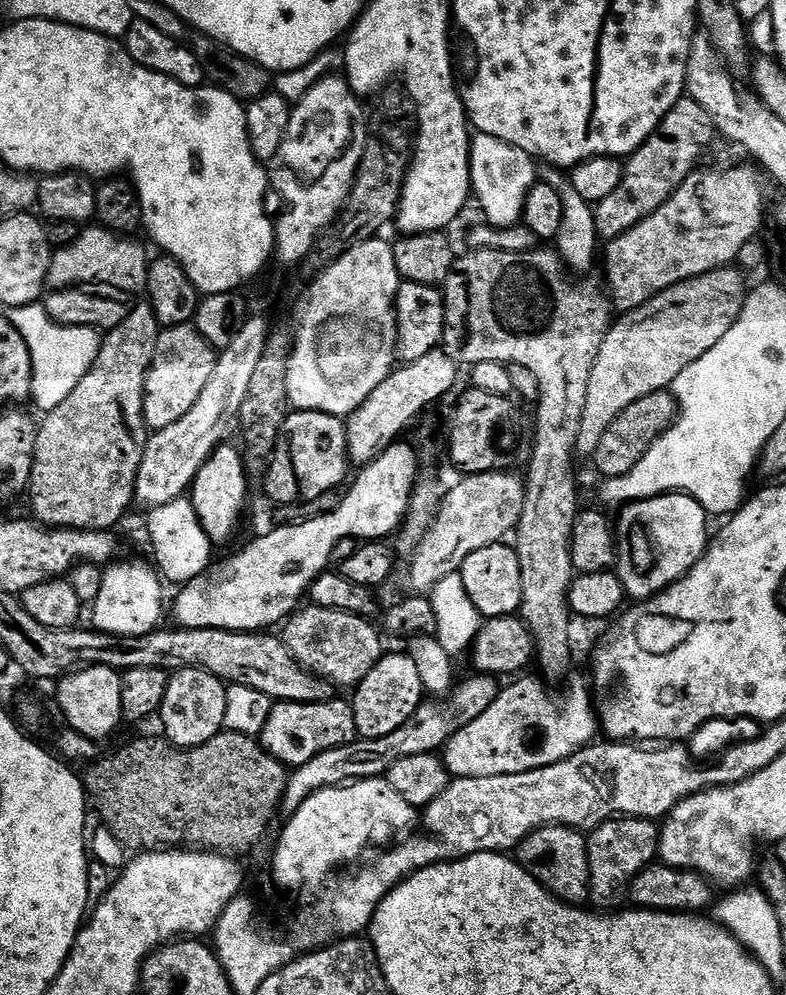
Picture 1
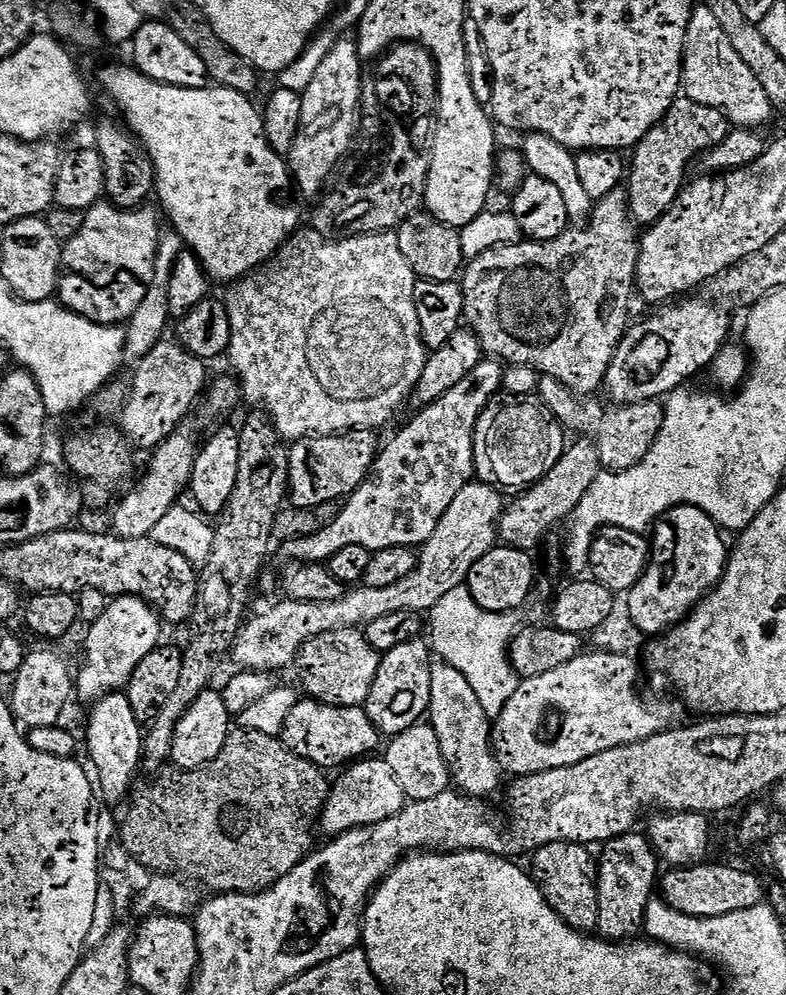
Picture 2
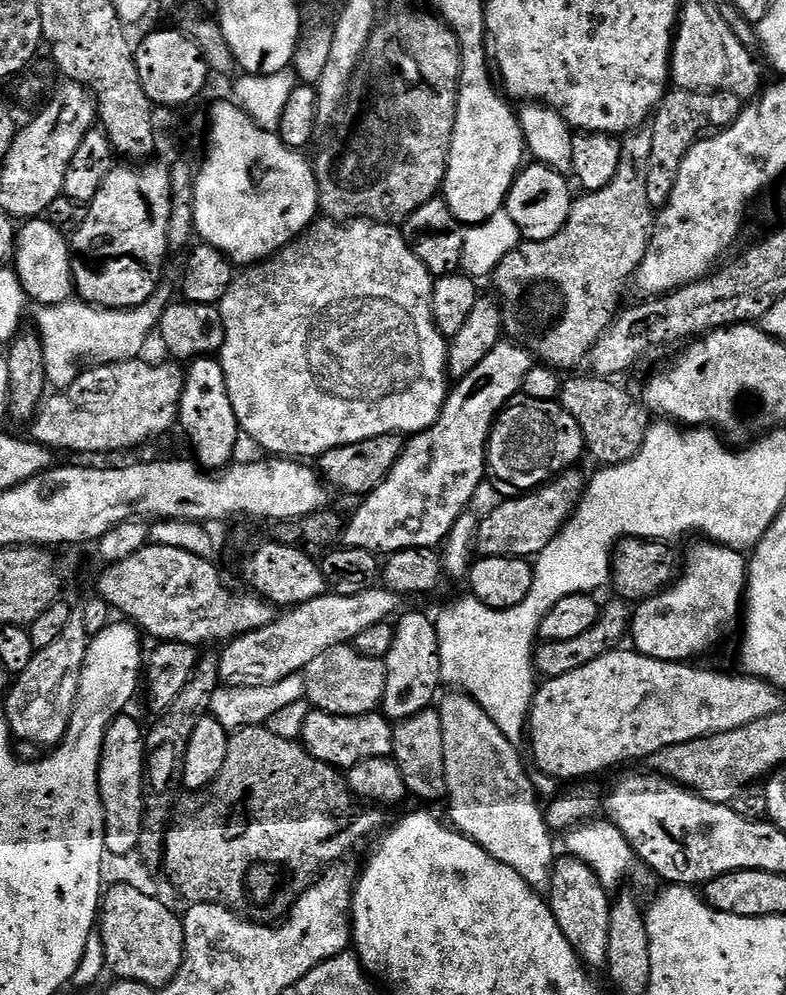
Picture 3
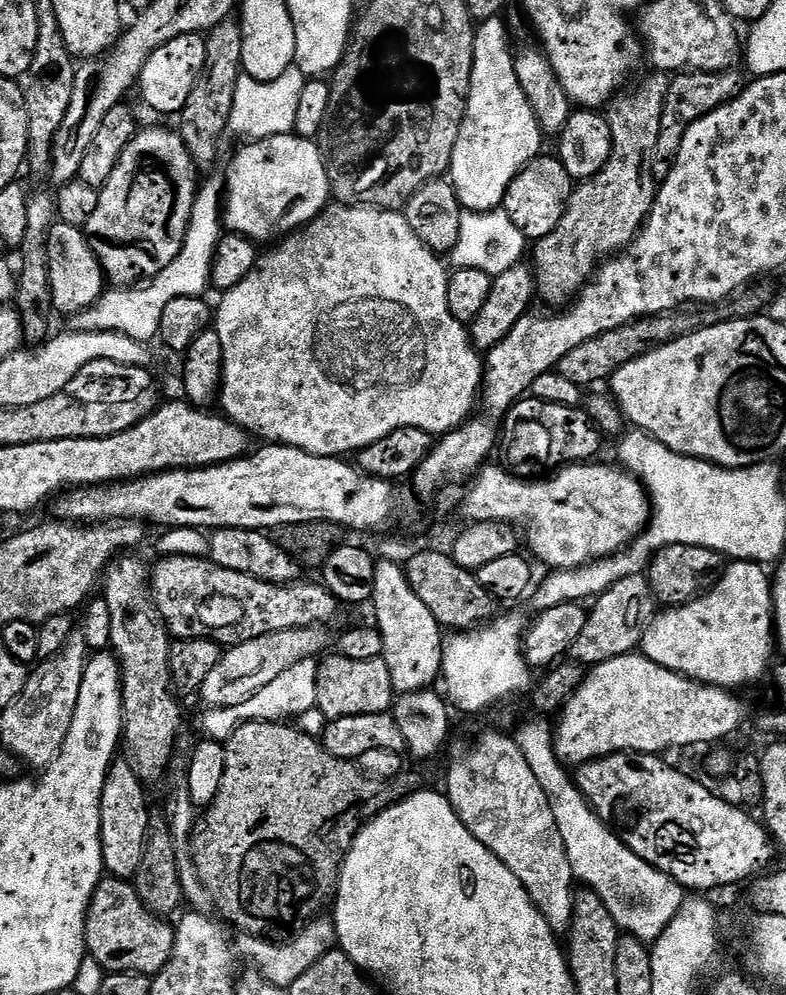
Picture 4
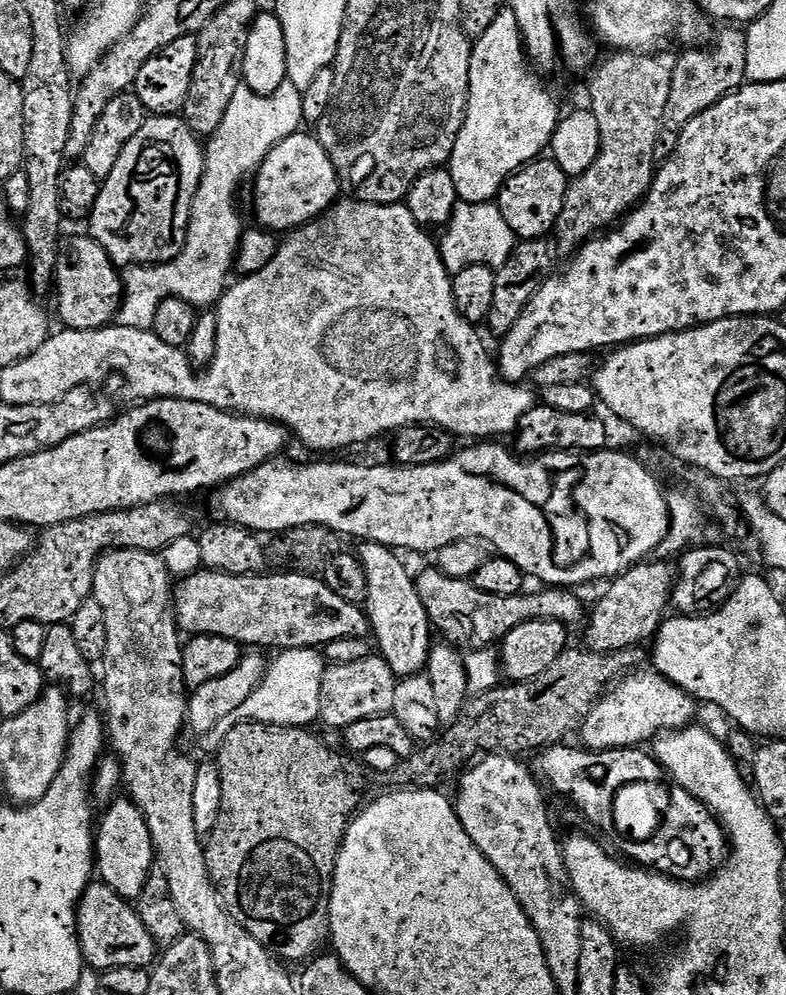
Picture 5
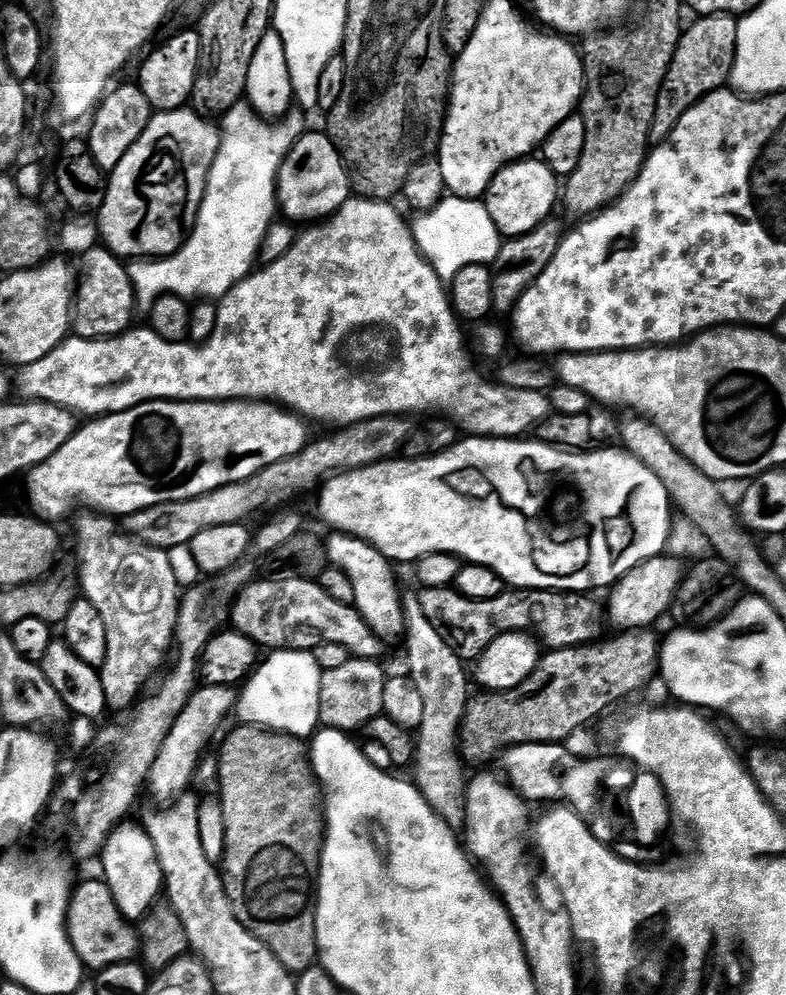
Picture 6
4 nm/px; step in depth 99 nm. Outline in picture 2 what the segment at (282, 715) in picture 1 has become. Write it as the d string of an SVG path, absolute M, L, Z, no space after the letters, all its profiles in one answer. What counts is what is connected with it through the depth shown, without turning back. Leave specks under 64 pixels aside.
M300 698L294 710L290 710L290 718L286 718L282 739L284 746L294 754L314 762L317 768L331 770L371 757L375 753L372 751L382 741L382 733L374 726L374 722L370 722L363 707L343 708L319 704L311 698Z

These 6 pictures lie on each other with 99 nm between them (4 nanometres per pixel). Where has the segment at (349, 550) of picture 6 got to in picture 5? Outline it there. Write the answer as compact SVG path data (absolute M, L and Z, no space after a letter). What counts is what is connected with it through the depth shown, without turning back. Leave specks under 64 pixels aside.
M364 542L359 547L358 555L366 570L368 583L366 615L371 635L376 635L380 643L379 655L384 657L397 678L423 673L428 667L428 654L434 644L434 629L428 622L422 598L418 598L413 573L408 573L403 562L396 557L399 555L383 544Z

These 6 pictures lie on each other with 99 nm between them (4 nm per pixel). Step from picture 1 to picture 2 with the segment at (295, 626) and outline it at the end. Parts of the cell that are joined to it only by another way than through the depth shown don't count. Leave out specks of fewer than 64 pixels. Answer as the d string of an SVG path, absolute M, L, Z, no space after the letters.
M335 628L304 643L296 655L294 668L300 671L299 687L304 687L308 691L305 693L319 704L358 708L368 700L380 658L381 653L370 646L360 628Z

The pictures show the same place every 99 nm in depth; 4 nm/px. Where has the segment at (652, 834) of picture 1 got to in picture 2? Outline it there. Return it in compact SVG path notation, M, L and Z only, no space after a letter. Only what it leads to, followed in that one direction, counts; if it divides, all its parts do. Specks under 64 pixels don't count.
M633 830L607 841L598 856L596 889L598 890L598 922L595 931L605 940L627 942L644 932L646 906L654 899L662 861L652 841L643 831Z

